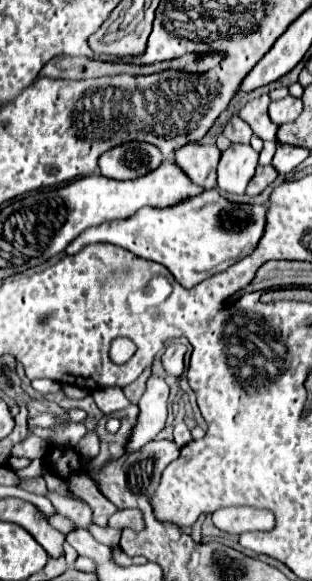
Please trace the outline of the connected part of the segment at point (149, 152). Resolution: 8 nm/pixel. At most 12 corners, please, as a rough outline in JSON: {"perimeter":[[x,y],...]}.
{"perimeter":[[127,142],[99,158],[101,174],[133,180],[161,164],[159,148]]}

